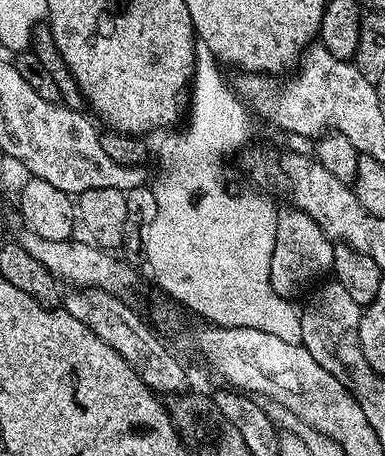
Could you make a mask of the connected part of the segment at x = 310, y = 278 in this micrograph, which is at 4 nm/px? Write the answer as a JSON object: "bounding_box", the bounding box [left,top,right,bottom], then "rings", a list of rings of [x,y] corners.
{"bounding_box":[270,209,335,297],"rings":[[[297,209],[289,210],[278,211],[276,245],[270,266],[270,283],[276,294],[287,297],[297,297],[296,295],[302,294],[305,296],[315,284],[325,280],[331,274],[335,244],[326,236],[324,229],[320,229],[320,225],[312,221],[312,217],[308,217],[308,213]]]}

